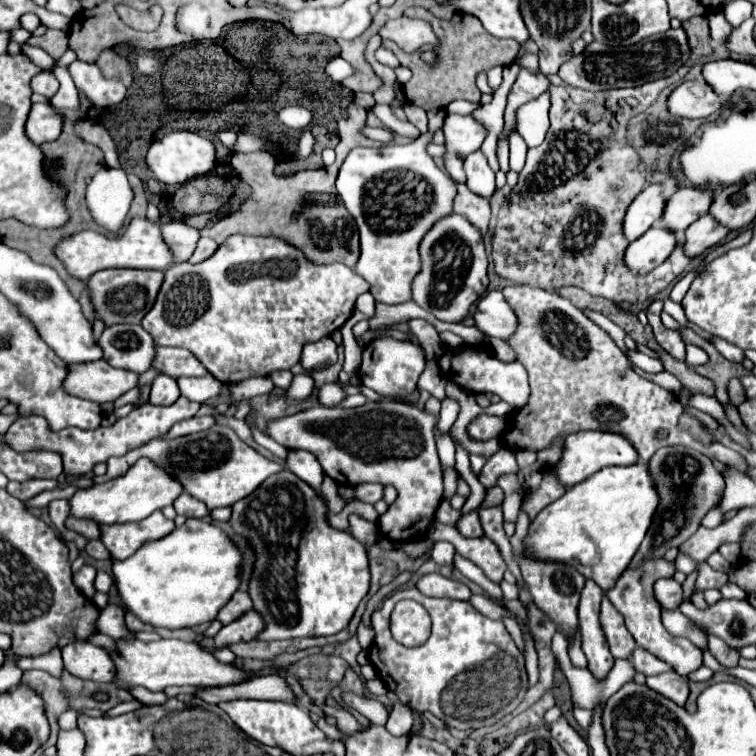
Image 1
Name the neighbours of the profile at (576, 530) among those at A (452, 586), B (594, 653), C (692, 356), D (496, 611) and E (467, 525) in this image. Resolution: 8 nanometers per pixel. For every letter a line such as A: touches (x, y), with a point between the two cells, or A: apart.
A: apart
B: touches (596, 583)
C: apart
D: apart
E: apart

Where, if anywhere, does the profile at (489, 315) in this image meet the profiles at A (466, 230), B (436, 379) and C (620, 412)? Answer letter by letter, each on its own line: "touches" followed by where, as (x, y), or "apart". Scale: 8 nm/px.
A: touches (479, 297)
B: apart
C: touches (512, 311)

